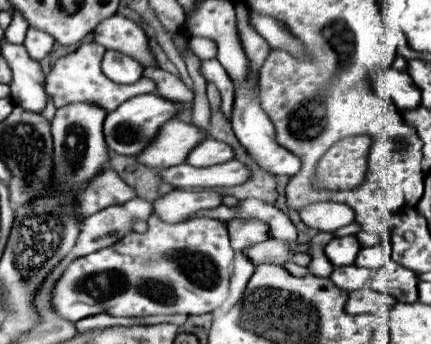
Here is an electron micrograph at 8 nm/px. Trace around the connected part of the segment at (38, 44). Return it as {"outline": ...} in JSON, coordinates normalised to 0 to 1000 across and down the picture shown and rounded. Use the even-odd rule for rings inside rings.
{"outline":[[[65,81],[56,134],[70,157],[70,169],[79,169],[84,180],[93,180],[102,163],[116,157],[116,145],[125,140],[125,110],[116,99],[102,99],[97,87],[74,87]]]}

